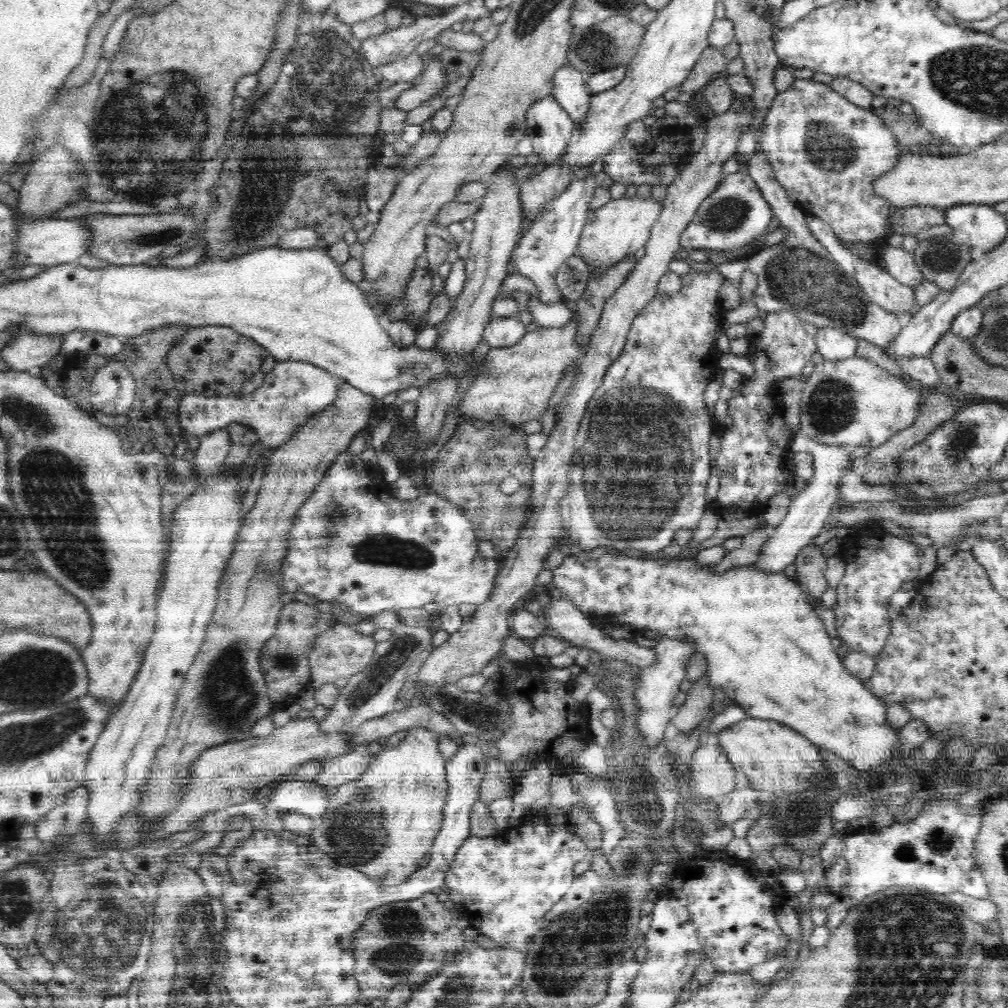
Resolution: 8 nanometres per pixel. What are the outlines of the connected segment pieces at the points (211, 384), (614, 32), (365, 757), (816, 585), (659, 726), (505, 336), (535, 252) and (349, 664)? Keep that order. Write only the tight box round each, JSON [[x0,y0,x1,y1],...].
[[165,325,268,396],[567,15,645,83],[313,745,376,797],[793,546,827,605],[634,638,695,747],[483,316,527,347],[512,170,598,303],[309,620,377,690]]

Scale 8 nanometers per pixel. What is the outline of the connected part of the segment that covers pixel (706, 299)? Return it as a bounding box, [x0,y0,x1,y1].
[565,266,725,555]

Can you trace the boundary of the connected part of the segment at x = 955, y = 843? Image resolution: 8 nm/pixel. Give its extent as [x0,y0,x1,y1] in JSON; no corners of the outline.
[820,801,988,900]

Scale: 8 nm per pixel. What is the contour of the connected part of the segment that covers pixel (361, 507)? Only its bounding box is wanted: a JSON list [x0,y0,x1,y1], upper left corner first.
[280,450,502,617]

